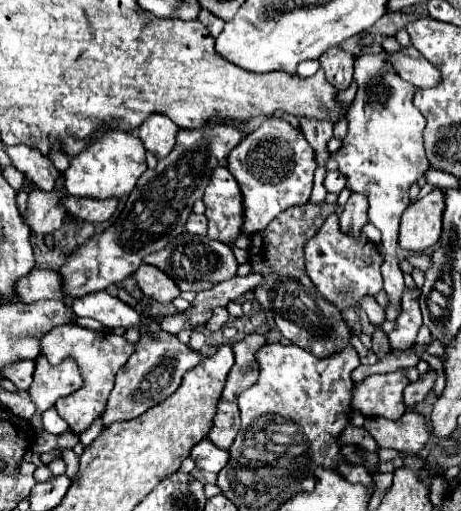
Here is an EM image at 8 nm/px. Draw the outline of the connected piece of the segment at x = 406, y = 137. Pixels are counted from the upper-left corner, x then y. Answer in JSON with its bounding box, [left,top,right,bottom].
[331,52,431,320]

